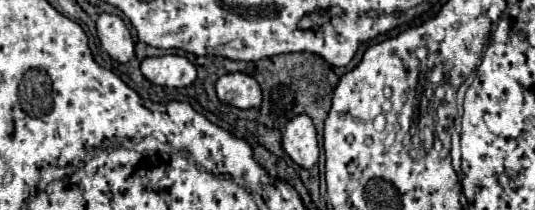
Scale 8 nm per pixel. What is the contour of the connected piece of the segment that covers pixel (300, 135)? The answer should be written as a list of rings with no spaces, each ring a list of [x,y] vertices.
[[[306,113],[296,115],[286,123],[282,147],[298,165],[306,169],[316,165],[320,155],[317,133],[312,119]]]

